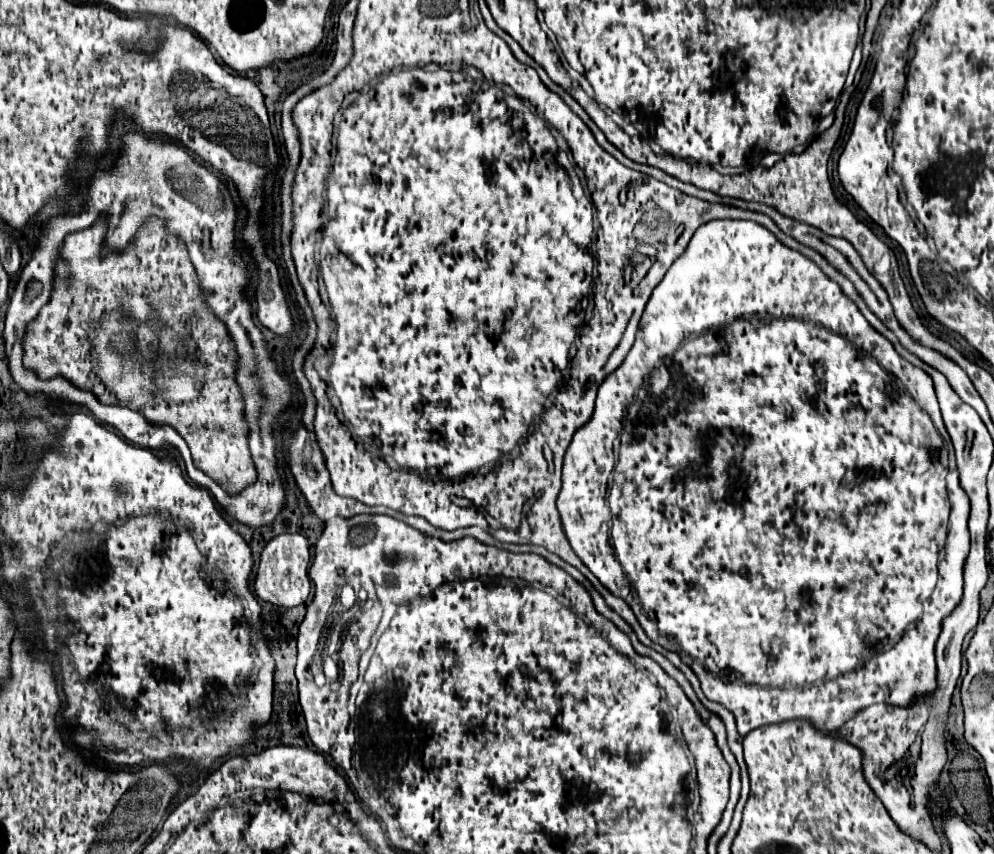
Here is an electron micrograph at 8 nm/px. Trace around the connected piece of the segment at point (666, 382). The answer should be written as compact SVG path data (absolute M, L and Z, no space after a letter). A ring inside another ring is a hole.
M712 220L712 224L704 224L704 228L696 230L696 236L692 236L686 252L670 266L670 270L666 272L666 276L662 278L662 282L654 288L642 320L640 320L640 330L636 332L636 340L630 348L624 362L620 364L620 368L616 368L612 374L608 374L604 378L604 382L600 384L600 388L604 388L604 392L598 392L596 398L596 408L592 418L576 430L576 436L572 438L572 444L564 456L564 468L562 468L562 490L558 496L558 512L562 518L562 528L570 540L570 546L574 548L574 552L578 554L578 558L590 568L590 572L594 572L594 576L616 596L624 598L628 602L628 606L634 610L638 622L642 624L642 628L646 630L646 634L650 636L652 642L660 644L666 650L674 650L680 654L680 658L696 672L696 676L702 682L702 690L706 694L708 700L720 702L724 704L734 716L736 716L736 724L738 724L738 732L740 736L746 736L748 732L752 732L754 728L766 726L766 724L776 724L776 722L784 722L784 720L794 720L794 718L806 718L812 720L814 726L822 732L834 732L836 728L840 728L840 724L844 724L846 720L850 720L860 708L866 708L870 704L876 702L886 702L886 704L898 704L898 706L906 706L912 702L914 696L918 694L926 694L926 692L934 692L936 690L936 662L934 662L934 646L936 646L936 636L940 634L940 624L942 618L948 616L948 612L952 612L952 608L956 608L956 604L960 602L960 596L963 595L963 568L964 562L970 550L970 532L968 532L968 512L970 512L970 500L966 496L966 492L962 490L962 486L958 484L958 472L956 466L956 459L953 446L944 446L942 436L938 434L936 428L944 428L942 424L942 416L940 416L940 408L938 408L938 400L934 394L934 386L932 386L932 378L922 370L912 366L910 362L906 362L904 358L898 356L898 352L892 348L892 344L888 340L884 340L884 336L880 336L880 332L872 332L872 328L868 328L868 322L864 320L864 316L860 316L860 310L856 308L856 304L852 300L848 300L848 296L844 296L840 292L840 286L832 280L828 280L828 276L824 276L824 272L820 272L820 268L816 264L812 264L812 260L808 260L806 256L800 256L800 252L790 250L788 246L780 244L772 232L768 232L764 226L756 224L756 222L746 222L746 220ZM856 348L868 352L870 356L860 354ZM624 368L638 368L638 386L636 386L636 372L624 372ZM620 376L632 376L632 388L628 388L628 380L620 380ZM604 384L620 384L620 388L612 388L612 392L608 392L608 388L604 388ZM894 644L890 650L882 652L876 656L876 652L880 650L880 646L888 646Z

